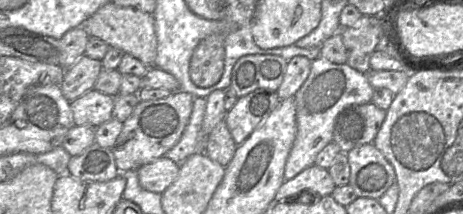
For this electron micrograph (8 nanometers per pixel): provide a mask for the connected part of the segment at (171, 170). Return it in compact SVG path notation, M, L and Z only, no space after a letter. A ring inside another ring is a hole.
M165 156L137 169L140 186L150 192L162 194L177 178L179 165Z

